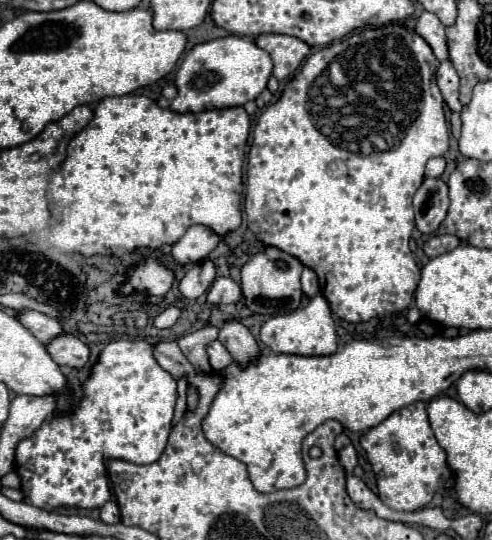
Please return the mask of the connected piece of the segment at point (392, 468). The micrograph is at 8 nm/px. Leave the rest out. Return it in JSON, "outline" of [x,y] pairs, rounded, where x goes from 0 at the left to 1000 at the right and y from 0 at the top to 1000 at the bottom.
{"outline":[[[841,744],[805,759],[776,785],[752,793],[732,811],[732,822],[744,833],[744,844],[764,878],[768,919],[797,944],[841,948],[866,937],[878,926],[878,915],[898,907],[915,885],[907,837],[882,811],[862,744]]]}

